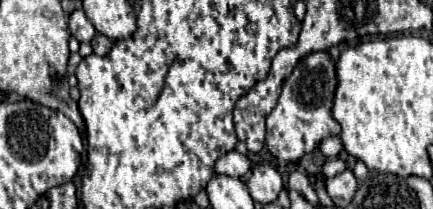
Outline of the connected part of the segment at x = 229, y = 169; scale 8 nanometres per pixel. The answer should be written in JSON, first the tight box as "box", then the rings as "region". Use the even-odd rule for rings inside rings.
{"box":[216,150,250,176],"region":[[[236,150],[220,156],[218,162],[216,162],[216,174],[242,176],[242,174],[246,174],[248,170],[250,170],[250,160],[248,160],[244,154],[236,152]]]}

